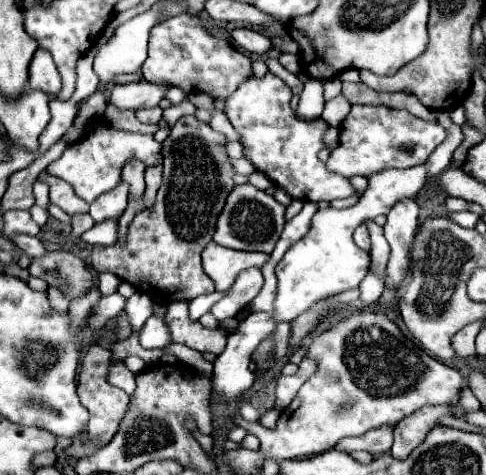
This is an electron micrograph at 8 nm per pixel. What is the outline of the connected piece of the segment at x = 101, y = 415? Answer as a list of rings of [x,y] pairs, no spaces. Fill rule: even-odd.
[[[90,347],[90,351],[84,355],[82,359],[82,367],[80,367],[80,375],[78,375],[78,397],[82,401],[82,405],[90,411],[90,421],[86,423],[86,437],[88,441],[76,441],[70,447],[64,449],[64,455],[68,459],[82,459],[84,455],[92,455],[94,451],[102,449],[104,445],[110,443],[110,439],[114,437],[120,417],[124,417],[126,409],[128,409],[128,395],[118,389],[112,387],[106,381],[106,373],[108,373],[108,365],[110,365],[110,349],[102,349],[102,347]]]

